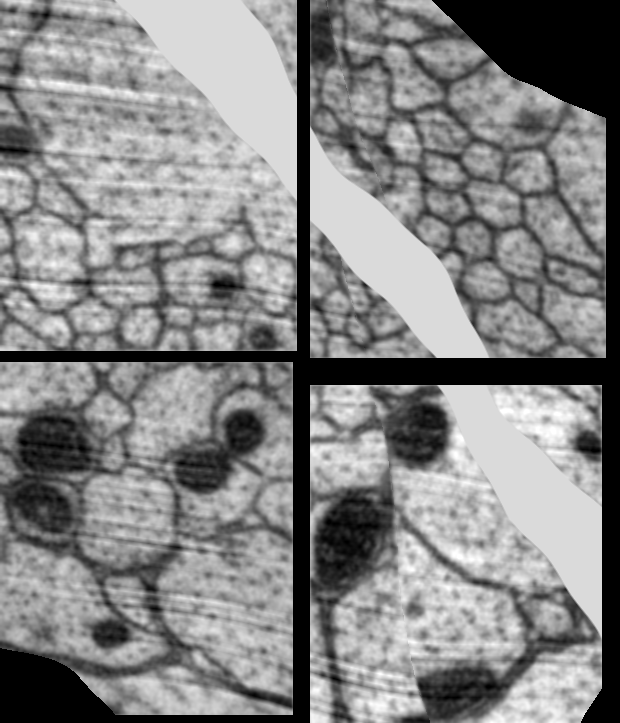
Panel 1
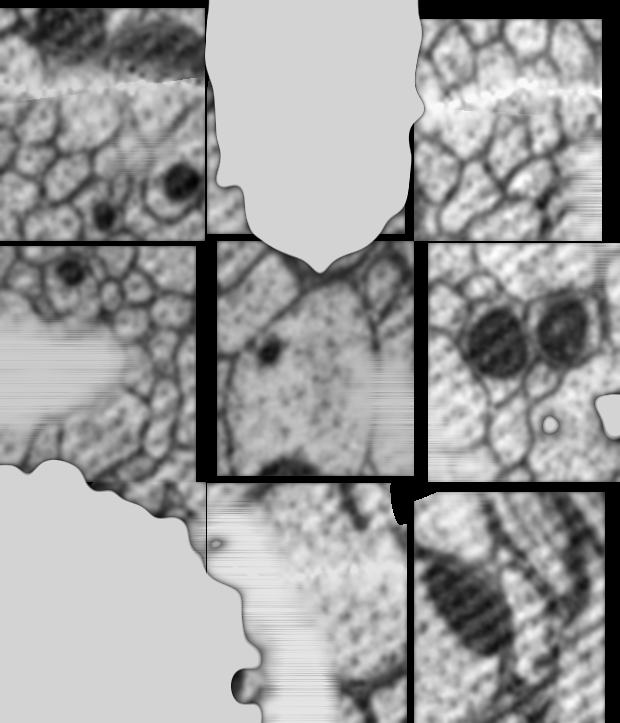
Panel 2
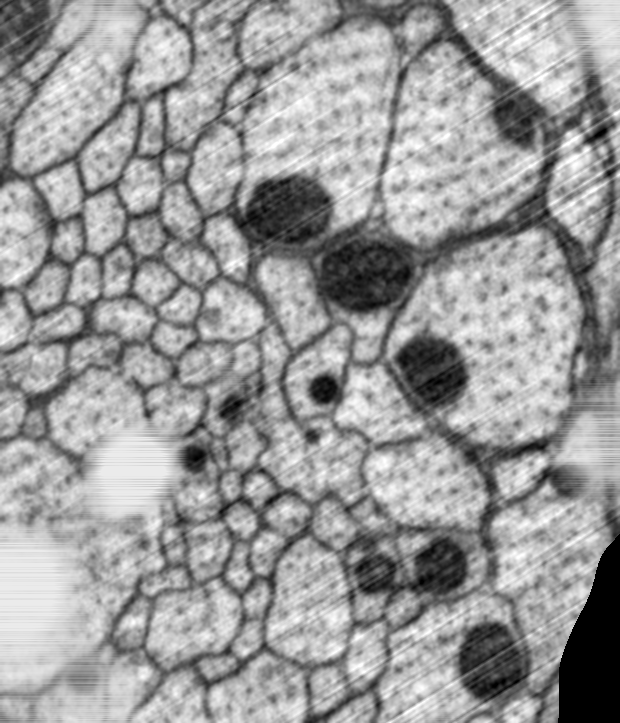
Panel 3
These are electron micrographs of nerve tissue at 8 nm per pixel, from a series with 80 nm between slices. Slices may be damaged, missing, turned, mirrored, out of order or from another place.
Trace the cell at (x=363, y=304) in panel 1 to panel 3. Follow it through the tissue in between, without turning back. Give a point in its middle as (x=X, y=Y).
(x=181, y=308)

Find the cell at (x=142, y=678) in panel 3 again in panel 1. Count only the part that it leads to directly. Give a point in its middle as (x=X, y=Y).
(x=11, y=188)

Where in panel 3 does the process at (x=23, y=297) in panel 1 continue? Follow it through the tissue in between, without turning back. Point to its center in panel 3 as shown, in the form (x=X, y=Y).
(x=249, y=641)

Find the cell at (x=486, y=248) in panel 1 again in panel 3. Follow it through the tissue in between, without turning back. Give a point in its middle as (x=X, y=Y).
(x=145, y=237)

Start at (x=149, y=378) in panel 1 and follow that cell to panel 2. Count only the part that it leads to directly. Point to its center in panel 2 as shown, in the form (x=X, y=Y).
(x=180, y=254)

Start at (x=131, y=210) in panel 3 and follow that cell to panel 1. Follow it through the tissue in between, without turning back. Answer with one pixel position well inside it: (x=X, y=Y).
(x=517, y=253)

